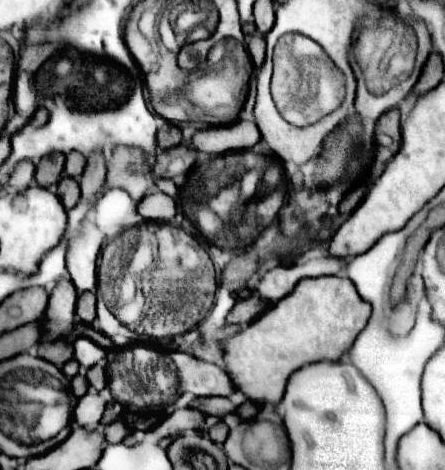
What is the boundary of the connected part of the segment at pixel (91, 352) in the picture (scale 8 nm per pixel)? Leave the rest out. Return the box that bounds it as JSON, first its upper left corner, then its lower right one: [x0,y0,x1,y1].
[74,337,106,369]

